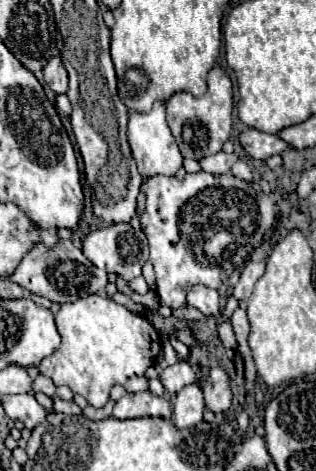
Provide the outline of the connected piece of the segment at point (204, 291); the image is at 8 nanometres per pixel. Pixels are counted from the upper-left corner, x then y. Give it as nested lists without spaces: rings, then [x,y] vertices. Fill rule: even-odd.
[[[193,286],[187,292],[187,304],[199,308],[207,316],[215,316],[219,312],[219,292],[207,286]]]

